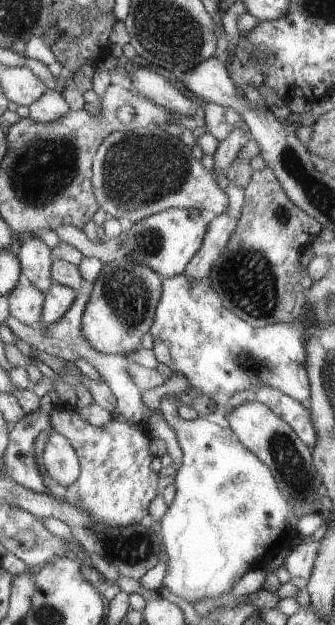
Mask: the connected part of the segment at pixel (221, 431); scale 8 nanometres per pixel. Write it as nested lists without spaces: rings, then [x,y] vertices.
[[[172,393],[163,396],[158,410],[176,433],[183,454],[182,465],[178,466],[175,477],[177,496],[160,524],[168,555],[164,585],[179,598],[196,605],[199,600],[206,601],[229,592],[249,570],[260,568],[280,548],[290,548],[292,538],[299,535],[297,524],[300,516],[289,506],[285,498],[285,484],[281,484],[277,472],[245,448],[230,427],[209,422],[205,416],[191,421],[181,418],[175,404],[175,394]]]

